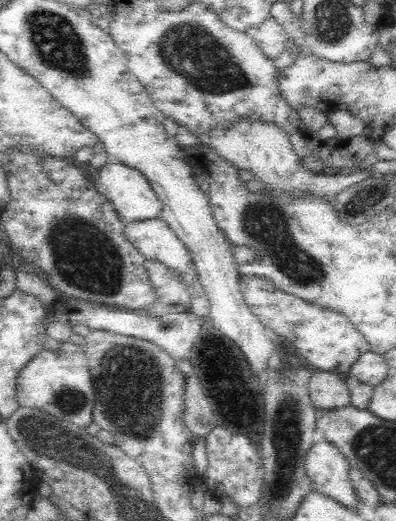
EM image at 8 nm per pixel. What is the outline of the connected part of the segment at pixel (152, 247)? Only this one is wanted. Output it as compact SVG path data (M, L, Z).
M160 217L145 221L133 220L123 225L123 233L125 238L137 248L137 251L146 260L161 261L161 263L176 269L184 277L184 282L188 285L189 291L192 294L190 311L207 321L207 316L210 314L210 306L203 294L202 288L197 283L196 270L193 270L194 264L192 263L190 251L182 240L176 236L176 233L169 227L169 224L165 223Z

